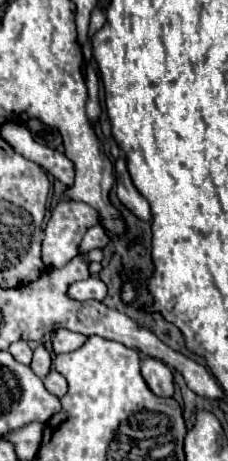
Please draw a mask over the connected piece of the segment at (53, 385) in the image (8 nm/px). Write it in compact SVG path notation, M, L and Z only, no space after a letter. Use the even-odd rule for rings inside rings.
M55 369L45 377L45 387L47 387L47 391L51 391L51 395L55 395L59 399L67 393L67 381L65 381L65 377L59 375Z

